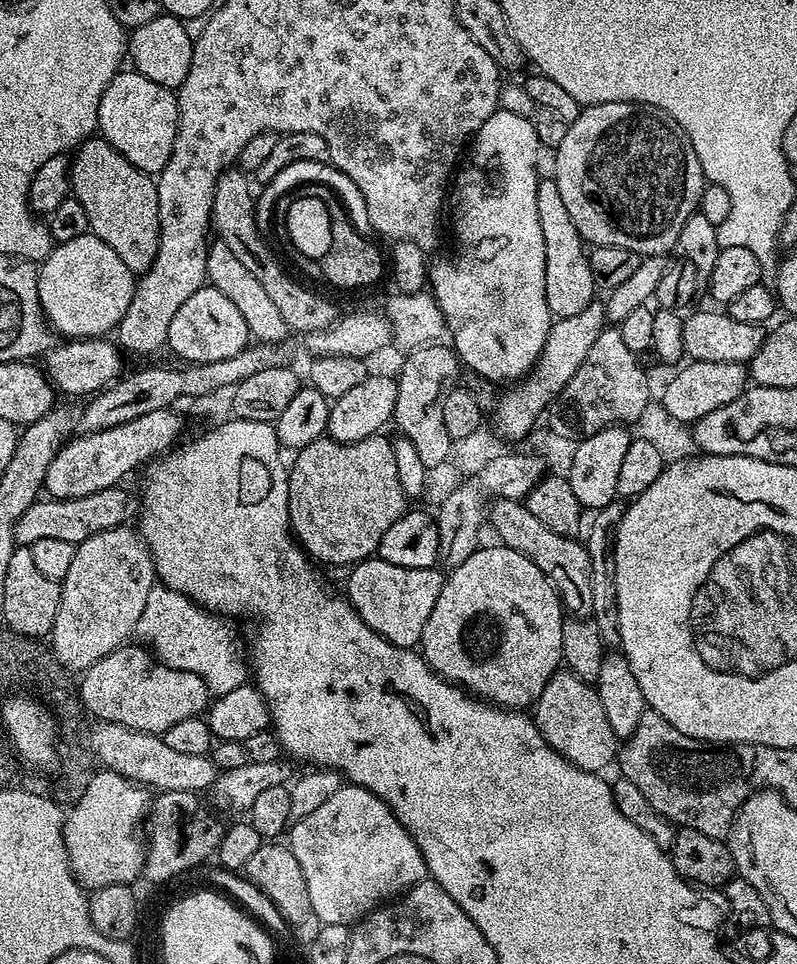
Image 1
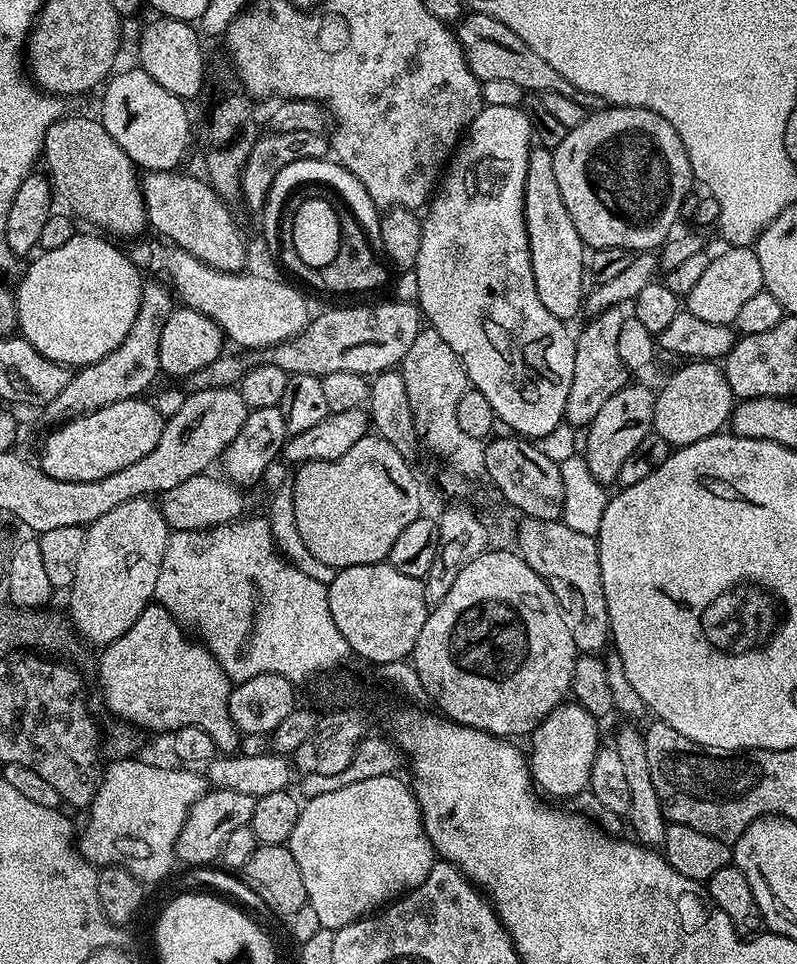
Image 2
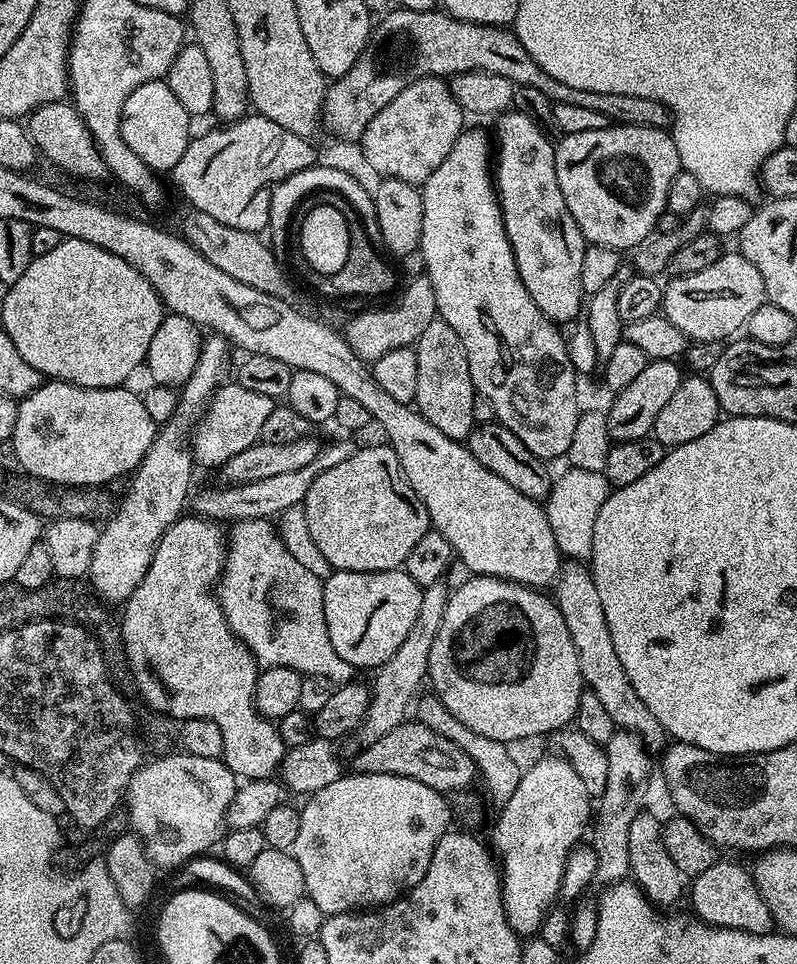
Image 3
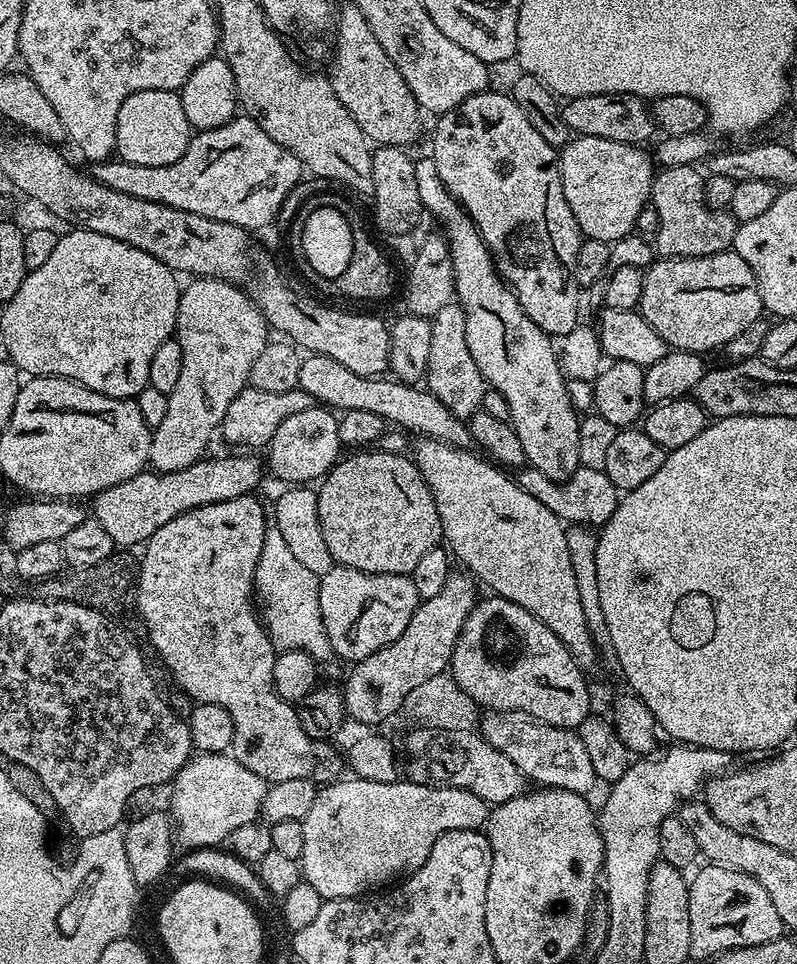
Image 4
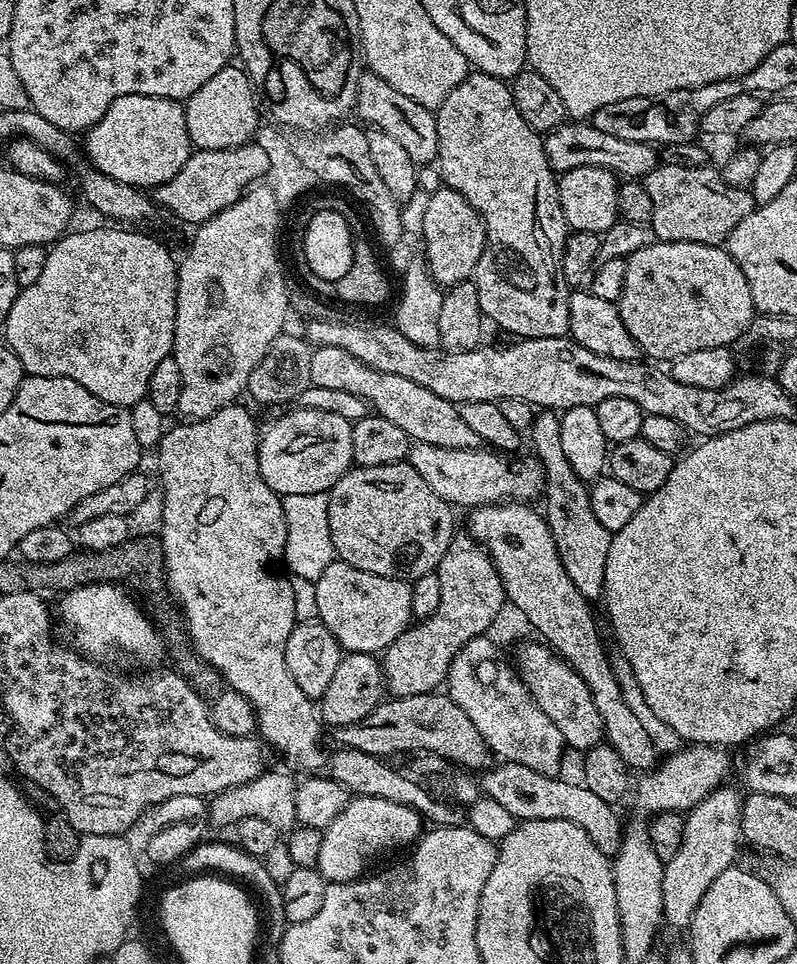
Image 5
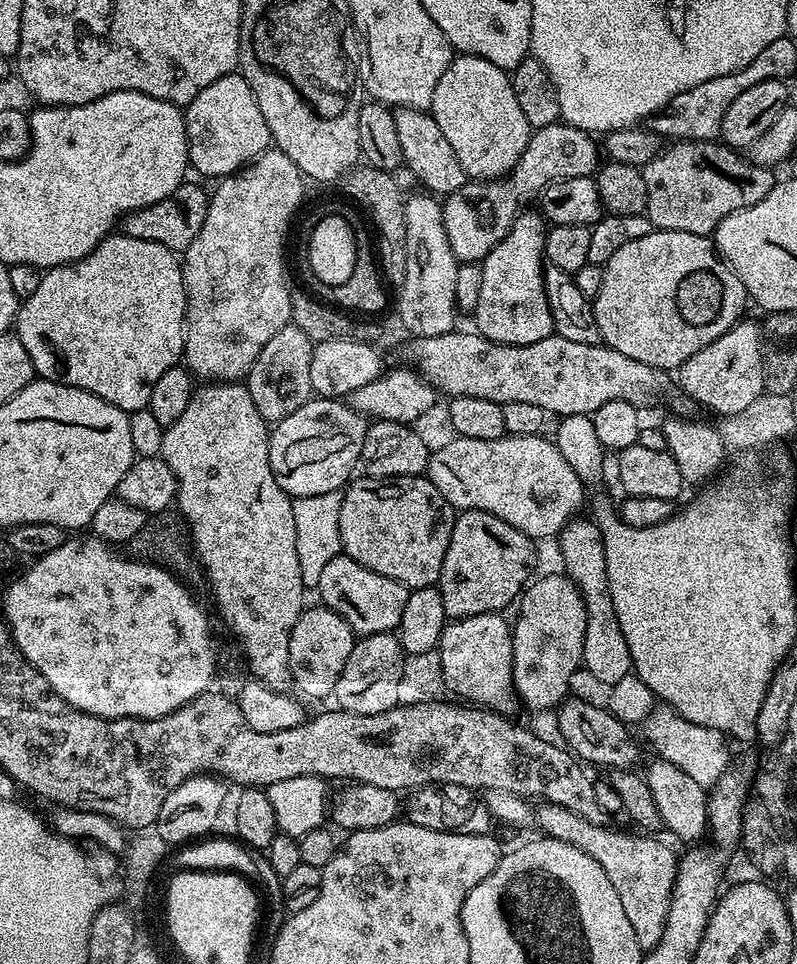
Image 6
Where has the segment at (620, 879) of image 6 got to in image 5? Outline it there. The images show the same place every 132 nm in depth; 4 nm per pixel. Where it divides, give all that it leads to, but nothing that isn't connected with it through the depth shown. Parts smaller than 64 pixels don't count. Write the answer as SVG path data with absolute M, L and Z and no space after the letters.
M509 760L493 763L483 776L483 795L494 798L494 802L500 803L505 810L510 810L517 821L562 818L566 822L574 822L574 826L582 826L582 830L590 834L594 846L598 846L598 850L605 854L614 854L620 848L622 823L616 817L617 809L598 798L598 794L585 788L583 783L571 784L568 780L560 780L559 775L547 776L538 770L530 770L530 766Z

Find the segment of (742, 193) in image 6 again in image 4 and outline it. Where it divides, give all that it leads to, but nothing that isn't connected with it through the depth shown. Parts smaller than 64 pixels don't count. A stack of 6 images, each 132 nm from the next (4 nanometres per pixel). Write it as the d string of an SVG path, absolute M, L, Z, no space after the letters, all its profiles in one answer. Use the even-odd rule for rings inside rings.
M691 164L686 166L674 166L673 168L660 168L652 178L652 199L650 206L658 210L659 232L654 236L654 247L657 257L665 260L681 260L682 258L706 258L710 254L722 254L732 248L734 242L734 231L726 230L730 222L733 223L734 217L731 211L719 212L708 206L704 197L705 177L696 173L697 169ZM700 222L708 223L708 232L697 232L697 224Z

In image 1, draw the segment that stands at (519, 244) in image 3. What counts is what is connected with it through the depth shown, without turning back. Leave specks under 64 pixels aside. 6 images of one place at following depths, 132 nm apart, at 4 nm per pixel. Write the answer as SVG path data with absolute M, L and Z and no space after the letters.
M555 179L540 180L538 186L538 222L542 222L542 238L546 242L546 302L550 306L553 317L566 317L581 314L582 310L590 306L598 289L594 278L590 274L586 242L578 234L574 222L570 222L570 214L566 210L566 202L558 190Z

